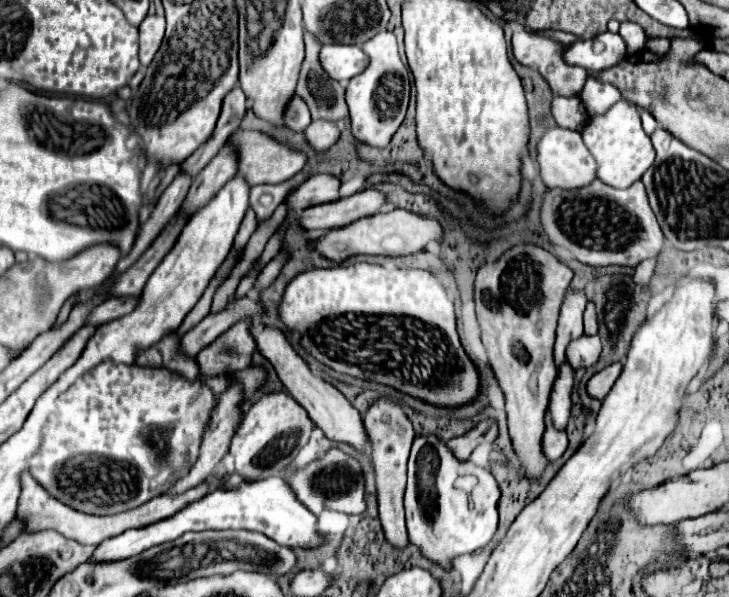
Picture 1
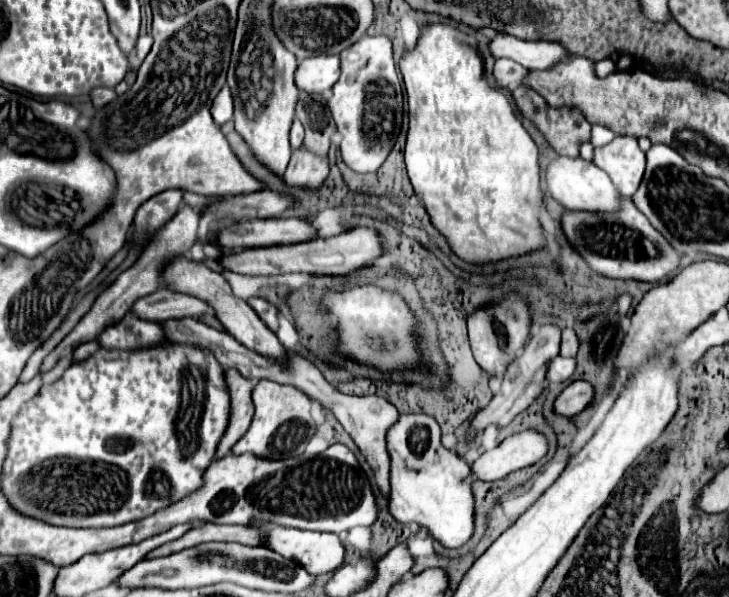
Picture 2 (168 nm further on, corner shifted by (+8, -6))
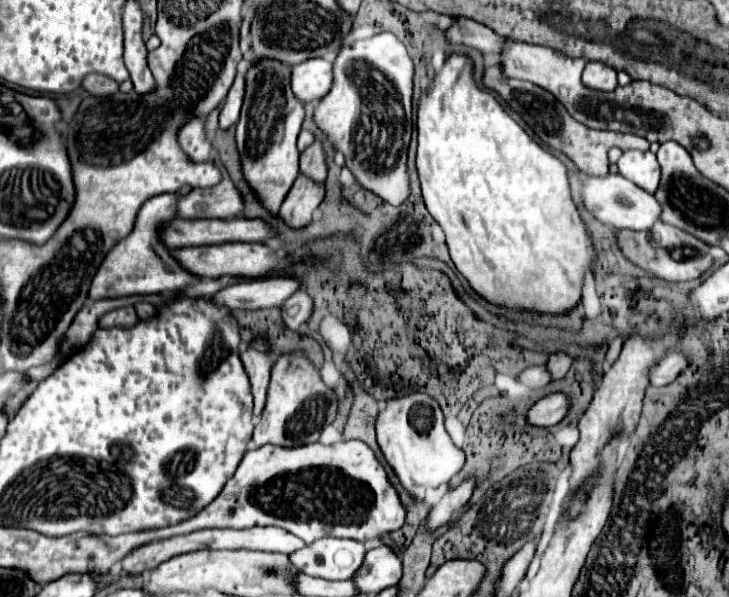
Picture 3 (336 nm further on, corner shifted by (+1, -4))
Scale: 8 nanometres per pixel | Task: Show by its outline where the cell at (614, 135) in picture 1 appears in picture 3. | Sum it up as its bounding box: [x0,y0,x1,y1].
[617,150,661,192]

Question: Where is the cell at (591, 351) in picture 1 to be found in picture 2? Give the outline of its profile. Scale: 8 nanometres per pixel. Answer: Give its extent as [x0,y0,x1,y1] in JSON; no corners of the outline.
[548,356,576,384]

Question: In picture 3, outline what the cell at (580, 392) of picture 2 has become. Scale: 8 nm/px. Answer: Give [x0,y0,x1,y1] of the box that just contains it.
[527,394,569,426]

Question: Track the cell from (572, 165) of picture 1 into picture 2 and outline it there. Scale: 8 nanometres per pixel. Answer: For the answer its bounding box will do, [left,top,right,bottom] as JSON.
[546,156,622,212]

